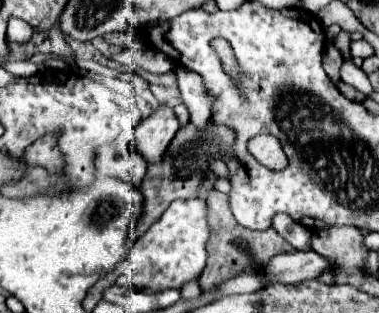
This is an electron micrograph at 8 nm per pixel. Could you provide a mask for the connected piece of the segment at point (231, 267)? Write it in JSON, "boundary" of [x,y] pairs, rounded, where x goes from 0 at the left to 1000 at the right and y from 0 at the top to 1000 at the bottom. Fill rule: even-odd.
{"boundary":[[[559,604],[544,623],[544,700],[554,719],[554,764],[549,764],[549,834],[544,853],[533,866],[533,879],[522,885],[522,904],[533,917],[533,930],[549,930],[554,917],[570,917],[586,891],[607,891],[617,879],[628,879],[628,866],[639,866],[654,847],[670,853],[691,853],[691,840],[702,840],[712,821],[734,815],[734,808],[770,808],[770,783],[760,783],[723,732],[702,732],[702,738],[665,738],[649,732],[639,719],[623,712],[623,700],[612,693],[612,674],[602,661],[602,623]]]}

